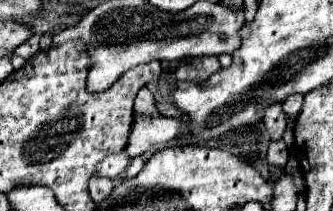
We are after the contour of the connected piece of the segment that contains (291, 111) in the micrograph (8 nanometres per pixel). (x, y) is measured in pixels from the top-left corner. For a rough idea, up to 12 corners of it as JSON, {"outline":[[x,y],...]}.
{"outline":[[291,94],[283,100],[283,112],[295,118],[301,110],[303,94]]}

